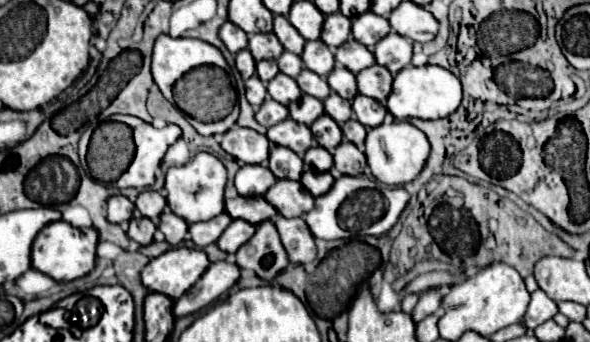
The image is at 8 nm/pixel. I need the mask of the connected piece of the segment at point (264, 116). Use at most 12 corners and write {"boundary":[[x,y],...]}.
{"boundary":[[269,95],[255,113],[265,127],[289,117],[289,109]]}

